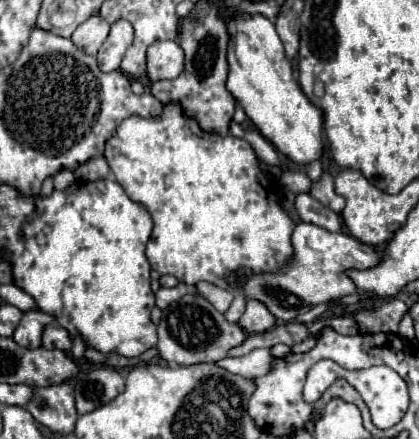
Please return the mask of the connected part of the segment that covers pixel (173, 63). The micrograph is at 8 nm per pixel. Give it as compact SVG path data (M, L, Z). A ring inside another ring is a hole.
M155 41L147 51L149 81L175 79L185 69L185 51L177 41Z

